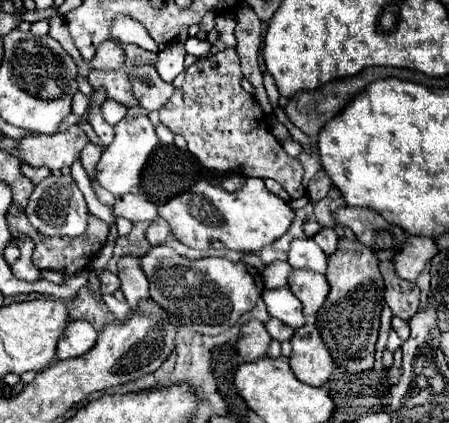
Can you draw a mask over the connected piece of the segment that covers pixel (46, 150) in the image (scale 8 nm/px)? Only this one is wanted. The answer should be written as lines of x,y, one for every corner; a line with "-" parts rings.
77,126
57,134
35,134
19,140
19,150
29,166
47,166
51,172
69,168
87,146
89,138

